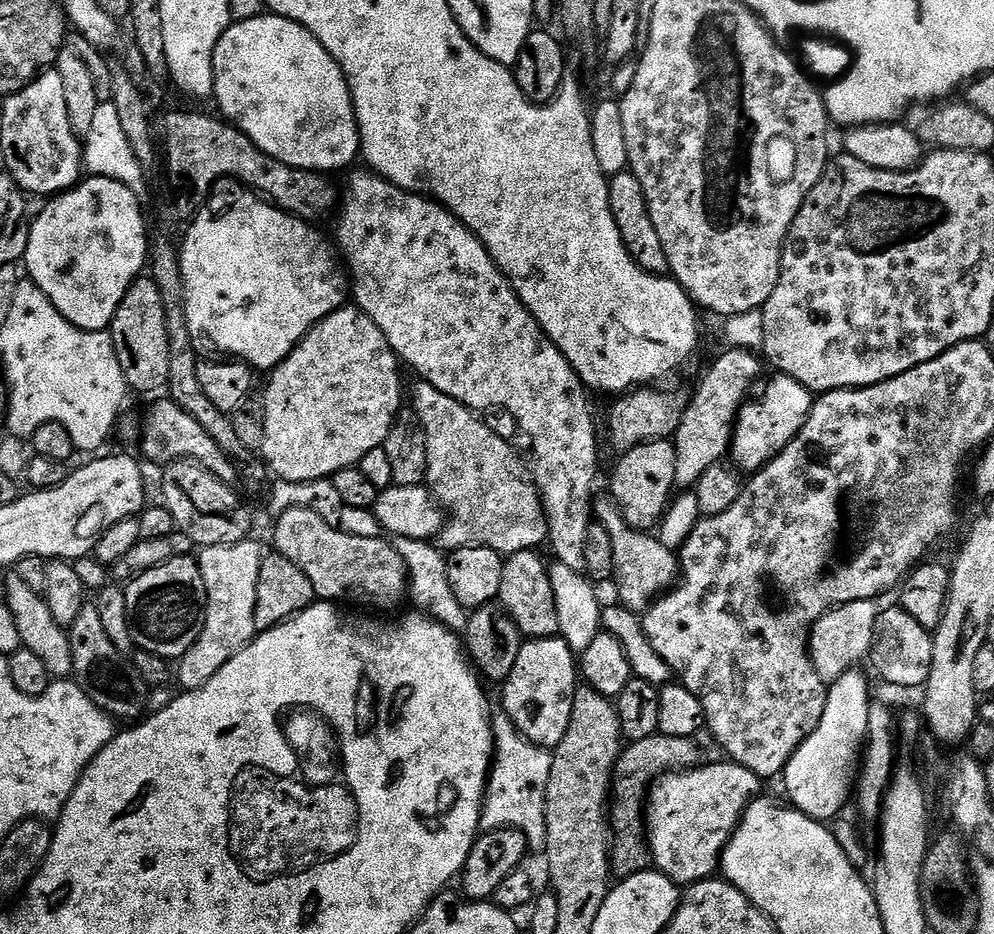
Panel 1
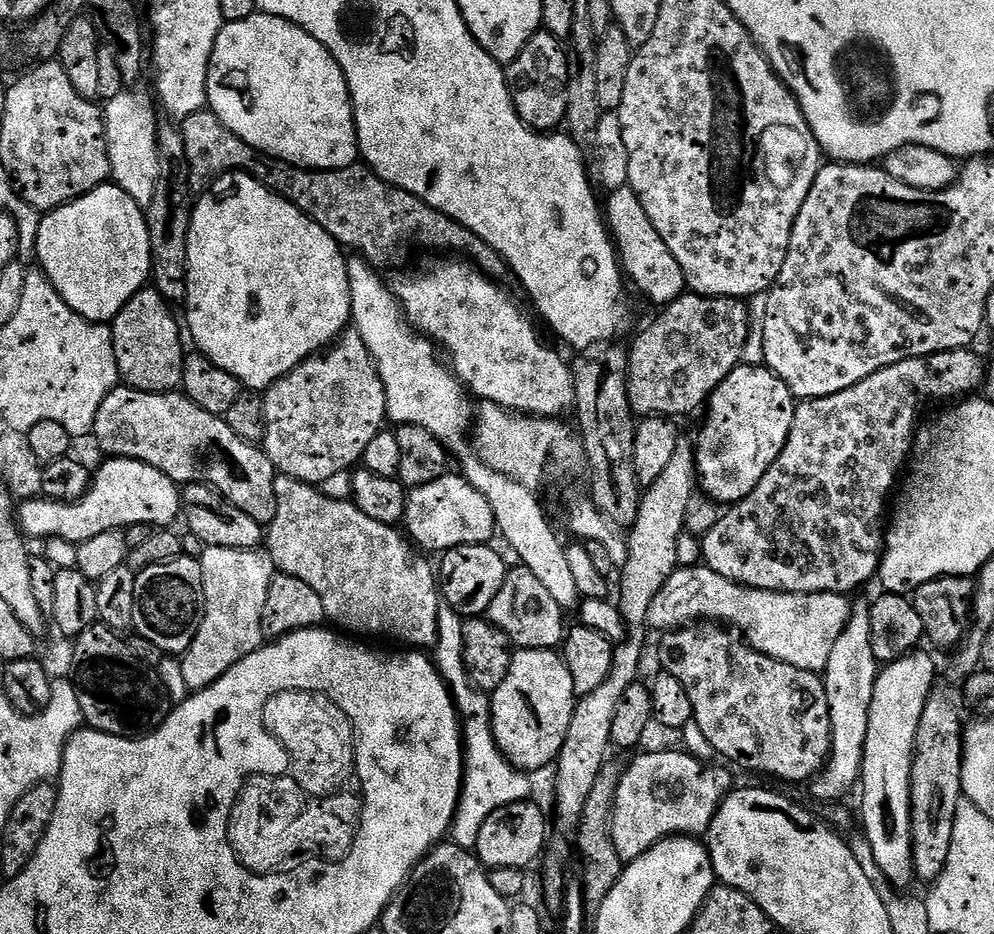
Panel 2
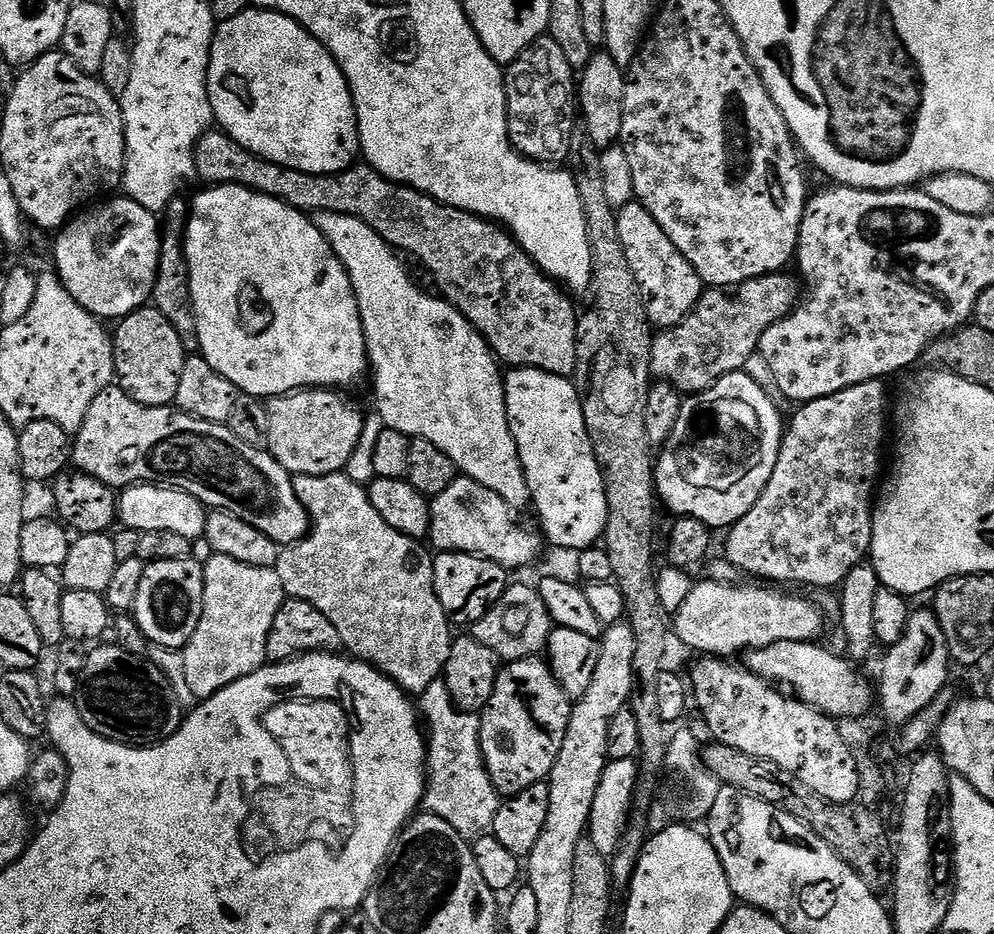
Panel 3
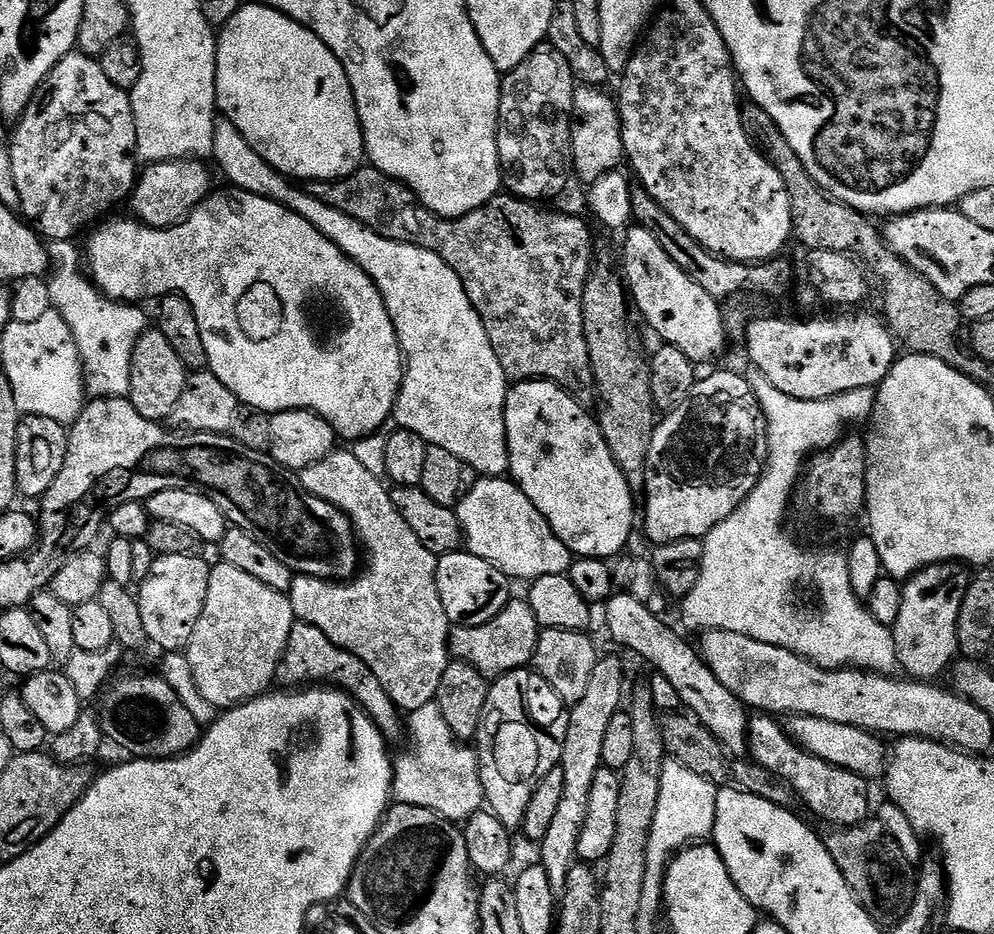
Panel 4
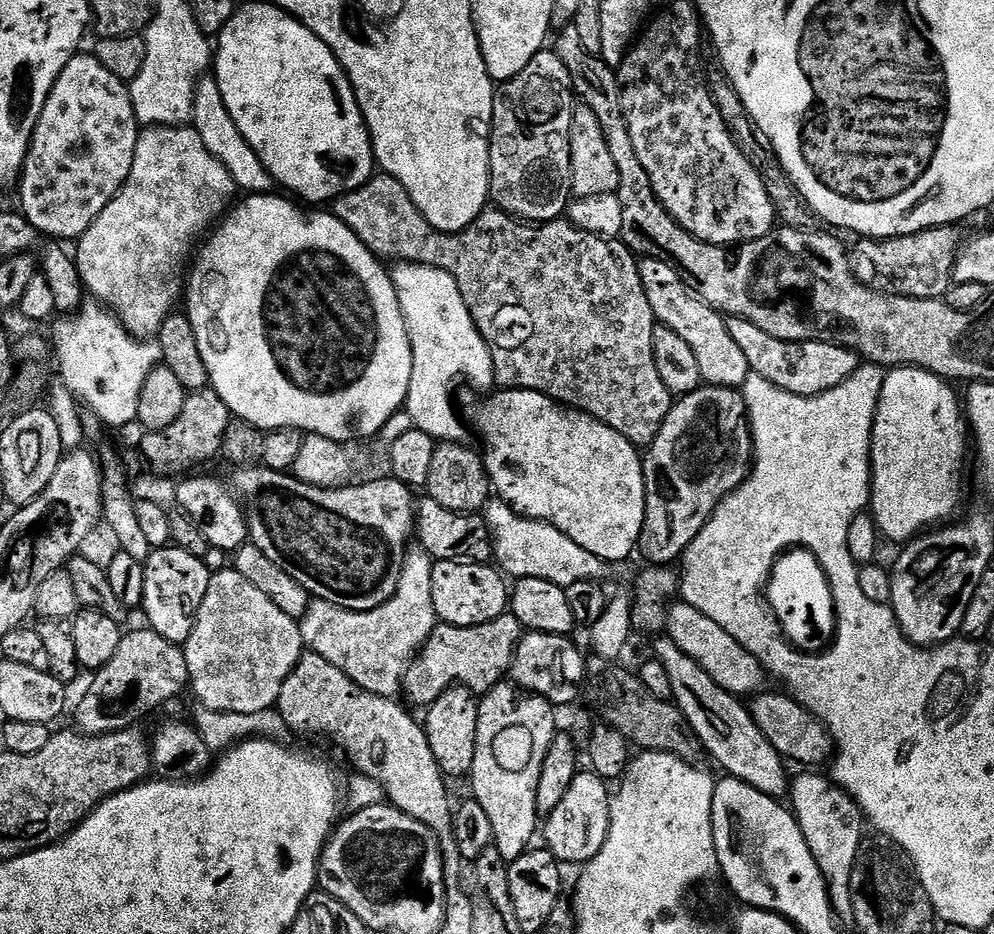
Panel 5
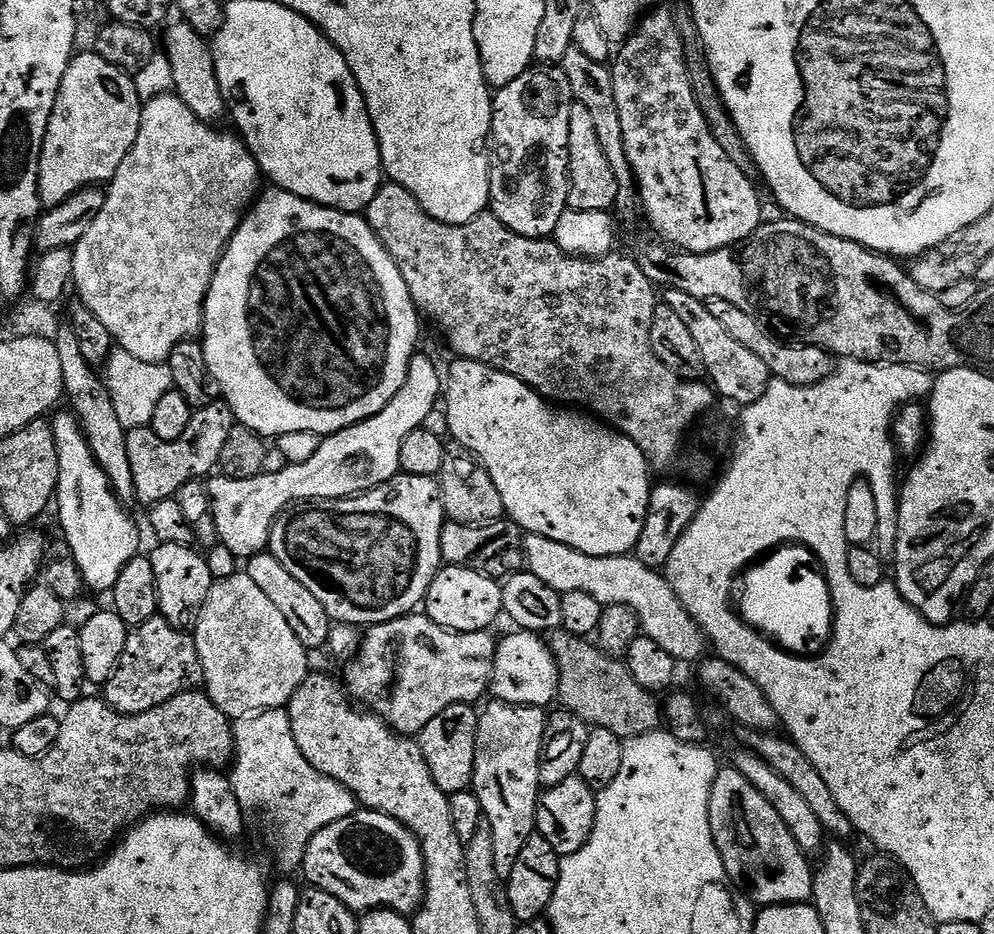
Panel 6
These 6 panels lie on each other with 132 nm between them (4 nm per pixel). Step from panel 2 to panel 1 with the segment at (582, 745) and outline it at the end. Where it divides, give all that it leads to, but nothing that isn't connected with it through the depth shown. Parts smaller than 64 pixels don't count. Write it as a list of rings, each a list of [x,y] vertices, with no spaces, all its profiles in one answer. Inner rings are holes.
[[[731,347],[725,351],[705,370],[692,396],[690,392],[687,397],[684,413],[680,415],[680,425],[674,437],[674,484],[677,489],[695,489],[698,478],[729,455],[736,415],[749,397],[752,383],[760,376],[762,360],[755,351]]]

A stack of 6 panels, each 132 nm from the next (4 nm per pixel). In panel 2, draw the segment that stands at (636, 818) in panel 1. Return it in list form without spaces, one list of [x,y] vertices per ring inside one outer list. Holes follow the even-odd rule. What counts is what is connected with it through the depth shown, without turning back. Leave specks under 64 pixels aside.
[[[605,763],[598,774],[598,779],[590,790],[590,798],[586,798],[586,810],[582,810],[580,826],[574,836],[580,846],[580,860],[584,863],[584,884],[582,883],[584,906],[592,914],[600,909],[602,902],[606,902],[606,894],[614,890],[618,878],[626,867],[625,861],[620,859],[618,850],[614,850],[612,841],[612,807],[622,773],[621,765],[612,763]]]

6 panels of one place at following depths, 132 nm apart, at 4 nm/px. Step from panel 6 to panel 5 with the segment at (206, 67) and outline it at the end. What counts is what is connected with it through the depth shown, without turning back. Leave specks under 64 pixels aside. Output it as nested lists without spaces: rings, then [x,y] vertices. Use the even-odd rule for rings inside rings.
[[[205,74],[201,76],[196,86],[196,97],[192,107],[191,127],[206,142],[206,150],[214,154],[232,172],[236,180],[237,189],[244,194],[268,194],[273,191],[274,181],[266,170],[266,166],[258,158],[258,154],[242,138],[242,130],[234,126],[234,118],[230,118],[230,110],[226,110],[226,102],[222,102],[222,90],[218,90],[218,82],[215,75]]]

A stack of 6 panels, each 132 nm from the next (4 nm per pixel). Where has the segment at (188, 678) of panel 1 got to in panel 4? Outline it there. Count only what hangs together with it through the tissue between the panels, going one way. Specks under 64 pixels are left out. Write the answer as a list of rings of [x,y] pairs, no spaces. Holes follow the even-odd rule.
[[[220,563],[213,567],[206,606],[186,649],[202,698],[217,710],[227,710],[269,691],[295,623],[297,618],[285,593],[266,586],[266,582],[258,582],[246,570],[238,570],[238,566]]]

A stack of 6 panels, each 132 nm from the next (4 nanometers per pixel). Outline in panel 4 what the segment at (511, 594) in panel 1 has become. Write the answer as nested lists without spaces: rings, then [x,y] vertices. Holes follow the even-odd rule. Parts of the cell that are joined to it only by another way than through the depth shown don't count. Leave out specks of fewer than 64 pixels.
[[[513,598],[494,619],[482,626],[453,627],[450,632],[450,652],[463,663],[473,664],[485,678],[499,678],[515,668],[533,663],[541,631],[527,599]]]

